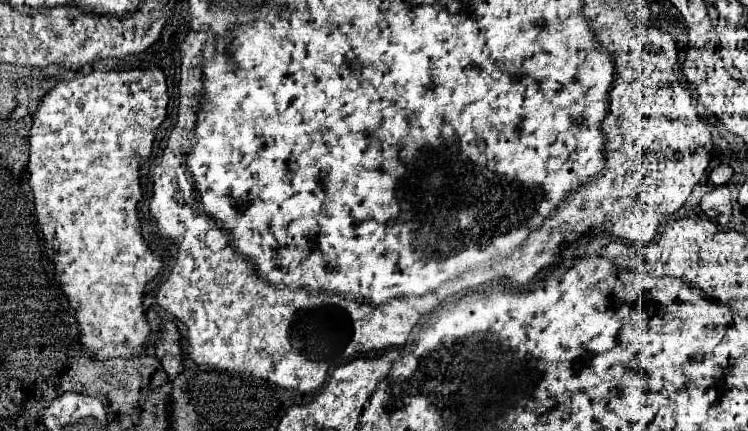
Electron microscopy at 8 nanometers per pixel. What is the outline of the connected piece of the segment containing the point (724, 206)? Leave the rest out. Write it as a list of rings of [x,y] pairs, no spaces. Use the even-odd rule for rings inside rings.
[[[718,187],[712,193],[704,195],[700,201],[700,207],[709,220],[722,226],[727,224],[732,217],[730,193],[726,187]]]

